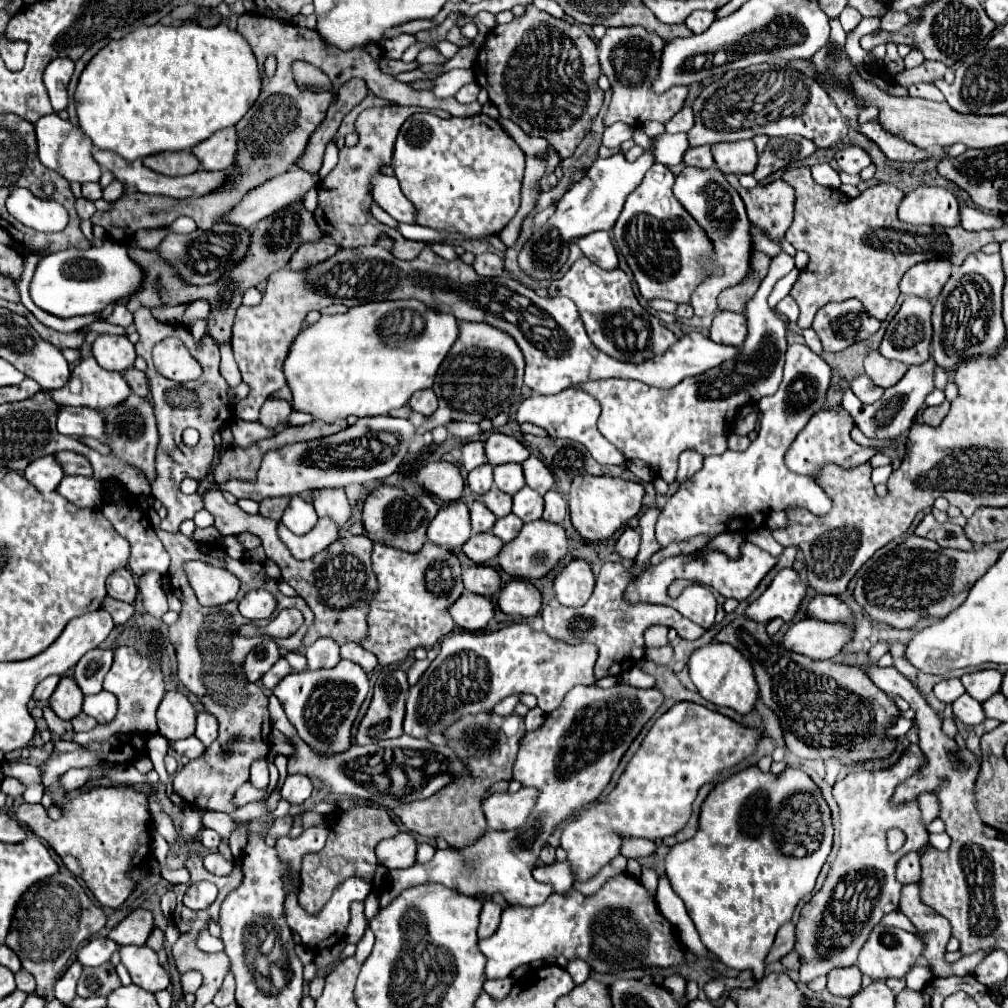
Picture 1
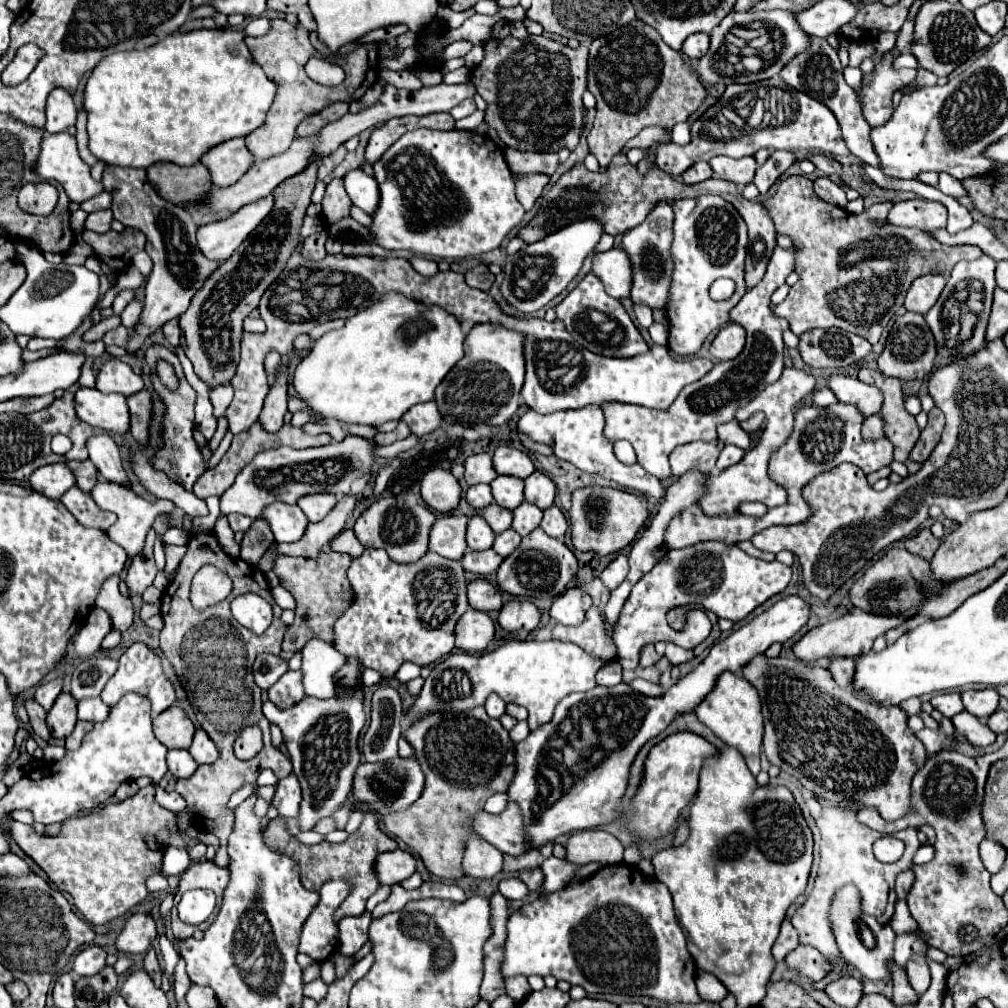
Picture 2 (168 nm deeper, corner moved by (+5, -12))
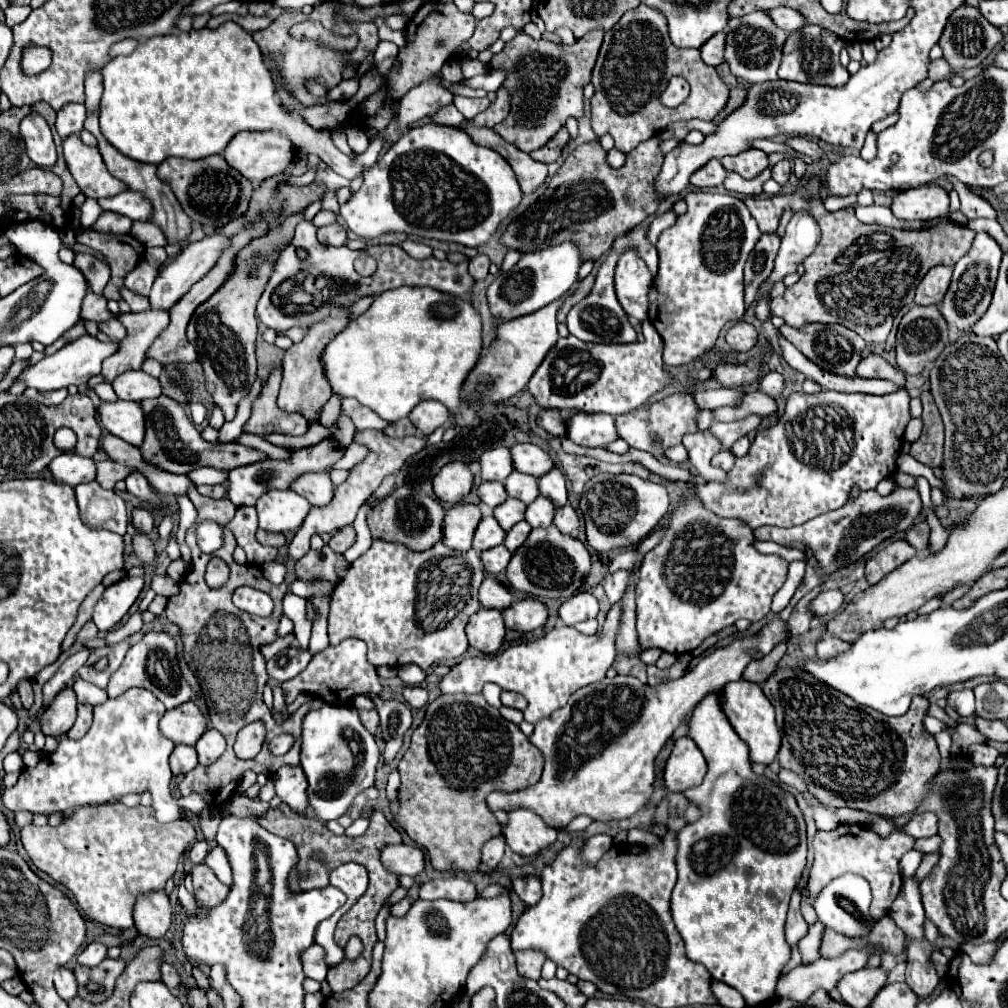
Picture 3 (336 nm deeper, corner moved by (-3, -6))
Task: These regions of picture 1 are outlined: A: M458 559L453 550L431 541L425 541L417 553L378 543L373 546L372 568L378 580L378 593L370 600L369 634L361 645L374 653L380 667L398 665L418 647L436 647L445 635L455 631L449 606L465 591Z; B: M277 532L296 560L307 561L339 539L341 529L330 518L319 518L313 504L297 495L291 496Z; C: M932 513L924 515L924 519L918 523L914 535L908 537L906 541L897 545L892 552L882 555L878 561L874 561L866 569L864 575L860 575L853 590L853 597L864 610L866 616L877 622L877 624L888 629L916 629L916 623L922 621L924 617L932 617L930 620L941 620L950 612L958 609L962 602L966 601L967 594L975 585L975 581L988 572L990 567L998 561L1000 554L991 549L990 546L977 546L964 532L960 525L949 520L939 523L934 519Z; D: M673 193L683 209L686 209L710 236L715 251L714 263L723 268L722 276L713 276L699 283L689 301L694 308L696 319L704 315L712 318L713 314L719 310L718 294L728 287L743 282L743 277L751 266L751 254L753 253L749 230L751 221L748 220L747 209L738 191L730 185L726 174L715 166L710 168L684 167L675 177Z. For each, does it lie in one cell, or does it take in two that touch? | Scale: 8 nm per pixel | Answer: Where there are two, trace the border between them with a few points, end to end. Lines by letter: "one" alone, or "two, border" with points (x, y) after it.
A: one
B: two, border (318, 517), (315, 525), (303, 534), (295, 534), (281, 522)
C: two, border (914, 534), (934, 540), (943, 547), (961, 550), (977, 548)
D: one

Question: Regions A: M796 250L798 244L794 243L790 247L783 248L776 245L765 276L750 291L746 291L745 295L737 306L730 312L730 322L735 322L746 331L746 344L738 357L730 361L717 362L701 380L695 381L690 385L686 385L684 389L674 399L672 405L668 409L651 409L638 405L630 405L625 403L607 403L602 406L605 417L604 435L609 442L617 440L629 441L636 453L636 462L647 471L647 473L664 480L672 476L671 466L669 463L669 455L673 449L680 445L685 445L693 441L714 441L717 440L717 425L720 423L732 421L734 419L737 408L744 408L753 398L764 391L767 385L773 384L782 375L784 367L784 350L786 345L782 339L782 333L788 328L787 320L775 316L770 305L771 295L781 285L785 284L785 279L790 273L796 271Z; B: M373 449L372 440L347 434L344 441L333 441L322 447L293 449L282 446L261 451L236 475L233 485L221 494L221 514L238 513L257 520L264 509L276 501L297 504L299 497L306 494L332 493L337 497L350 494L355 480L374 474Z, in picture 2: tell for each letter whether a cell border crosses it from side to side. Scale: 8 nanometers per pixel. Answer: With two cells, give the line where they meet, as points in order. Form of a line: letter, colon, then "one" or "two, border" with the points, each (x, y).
A: one
B: one

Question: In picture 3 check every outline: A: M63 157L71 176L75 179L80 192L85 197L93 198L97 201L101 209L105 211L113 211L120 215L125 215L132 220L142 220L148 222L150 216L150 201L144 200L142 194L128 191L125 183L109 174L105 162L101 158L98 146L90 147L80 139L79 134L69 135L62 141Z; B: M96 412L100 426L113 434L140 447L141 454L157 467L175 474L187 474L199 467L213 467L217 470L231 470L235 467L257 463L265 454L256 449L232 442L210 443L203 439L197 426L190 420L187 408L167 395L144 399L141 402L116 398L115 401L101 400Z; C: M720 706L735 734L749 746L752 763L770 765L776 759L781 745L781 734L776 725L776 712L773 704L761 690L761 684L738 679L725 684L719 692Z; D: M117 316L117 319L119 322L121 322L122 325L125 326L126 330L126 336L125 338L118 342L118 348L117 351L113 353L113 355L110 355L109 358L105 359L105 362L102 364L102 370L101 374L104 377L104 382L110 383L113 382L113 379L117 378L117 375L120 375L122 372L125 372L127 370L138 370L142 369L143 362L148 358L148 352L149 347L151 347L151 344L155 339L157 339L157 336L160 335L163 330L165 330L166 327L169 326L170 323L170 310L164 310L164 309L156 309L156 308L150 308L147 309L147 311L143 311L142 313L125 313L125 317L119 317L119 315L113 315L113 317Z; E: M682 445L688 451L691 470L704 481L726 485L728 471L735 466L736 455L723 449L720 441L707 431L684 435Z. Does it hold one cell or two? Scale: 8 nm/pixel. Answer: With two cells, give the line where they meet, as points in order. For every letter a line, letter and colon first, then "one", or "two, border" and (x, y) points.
A: two, border (126, 190), (111, 196), (95, 199)
B: two, border (140, 402), (139, 405), (144, 419), (144, 435), (140, 446)
C: one
D: one
E: two, border (722, 450), (719, 450), (711, 458), (711, 463), (727, 471)

